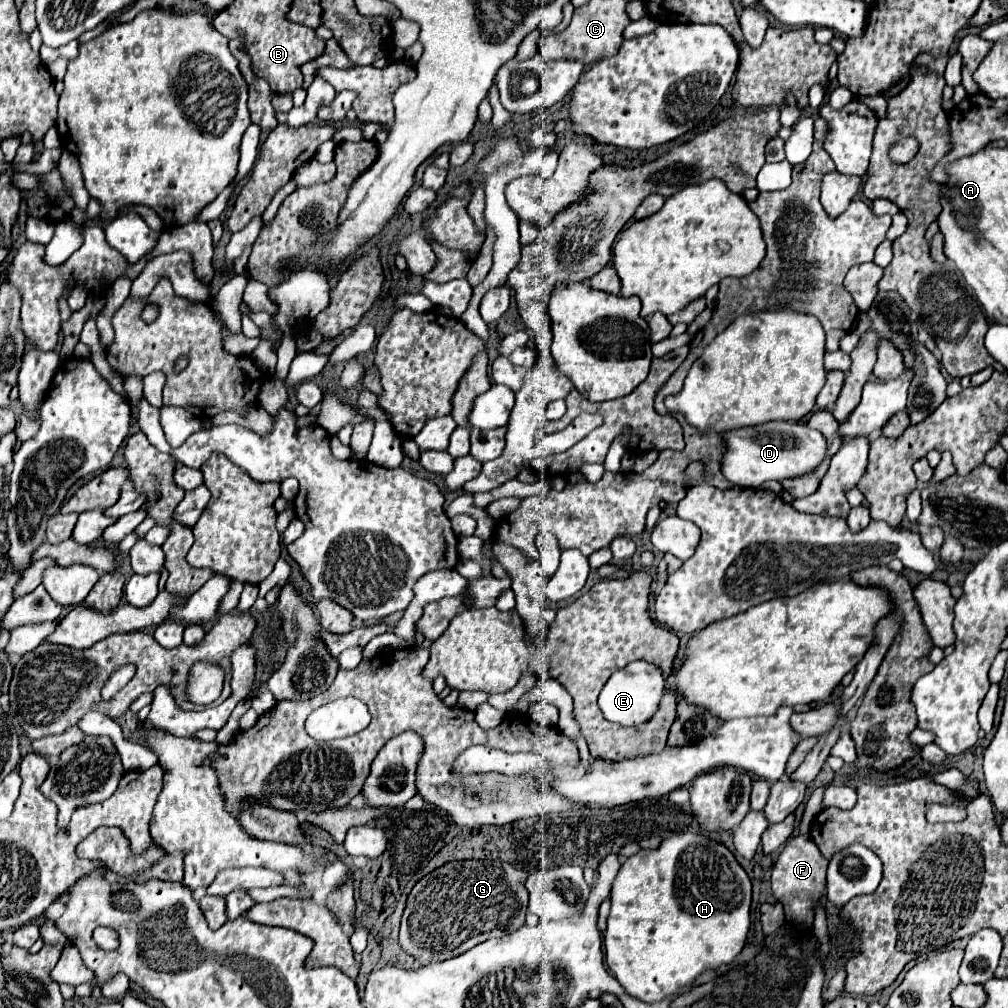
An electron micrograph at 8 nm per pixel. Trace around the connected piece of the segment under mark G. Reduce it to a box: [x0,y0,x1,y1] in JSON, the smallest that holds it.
[400,860,528,966]

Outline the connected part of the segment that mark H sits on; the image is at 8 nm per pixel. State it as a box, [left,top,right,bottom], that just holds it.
[604,834,752,1002]

